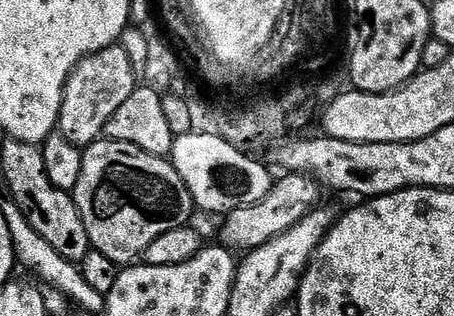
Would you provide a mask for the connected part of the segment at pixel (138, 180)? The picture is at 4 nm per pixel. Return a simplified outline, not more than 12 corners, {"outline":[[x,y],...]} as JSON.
{"outline":[[126,142],[84,147],[71,193],[90,247],[136,263],[190,225],[172,161]]}

